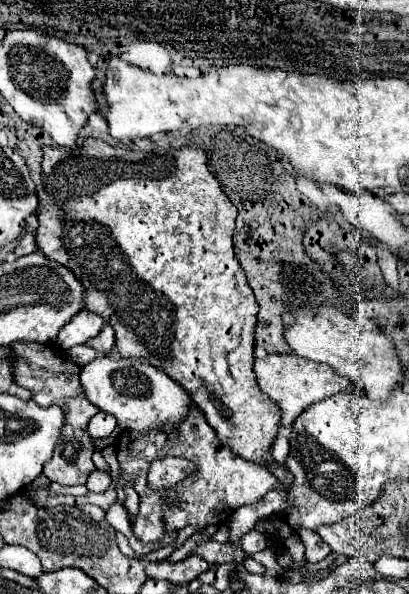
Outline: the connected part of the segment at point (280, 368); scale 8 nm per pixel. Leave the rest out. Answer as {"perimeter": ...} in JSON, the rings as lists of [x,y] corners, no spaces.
{"perimeter":[[[268,354],[264,360],[256,360],[254,372],[258,376],[258,386],[264,394],[268,394],[282,410],[282,426],[292,426],[292,422],[314,402],[320,402],[338,392],[354,392],[365,395],[364,388],[356,388],[356,384],[334,372],[328,364],[318,364],[296,354]]]}

